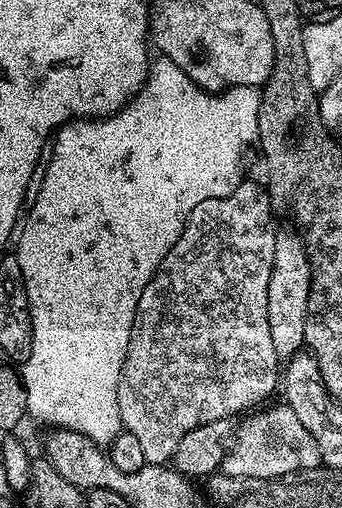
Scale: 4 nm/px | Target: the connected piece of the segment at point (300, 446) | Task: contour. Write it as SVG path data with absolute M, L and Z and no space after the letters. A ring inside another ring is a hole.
M285 405L271 407L260 415L252 414L243 428L238 428L233 442L223 458L222 474L233 477L257 477L258 479L279 479L282 475L294 475L320 466L317 441L301 425L297 413Z

